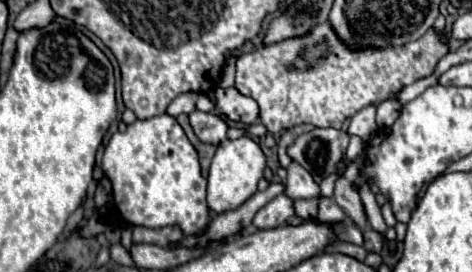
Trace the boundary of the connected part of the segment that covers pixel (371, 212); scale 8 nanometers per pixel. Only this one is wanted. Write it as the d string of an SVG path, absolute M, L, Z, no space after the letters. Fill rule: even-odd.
M364 179L362 185L360 185L360 199L362 199L362 205L364 205L364 211L366 211L366 219L372 223L374 229L378 229L382 235L386 233L386 223L382 219L382 213L380 213L380 207L376 203L376 197L372 193L372 187L370 187L370 181Z

